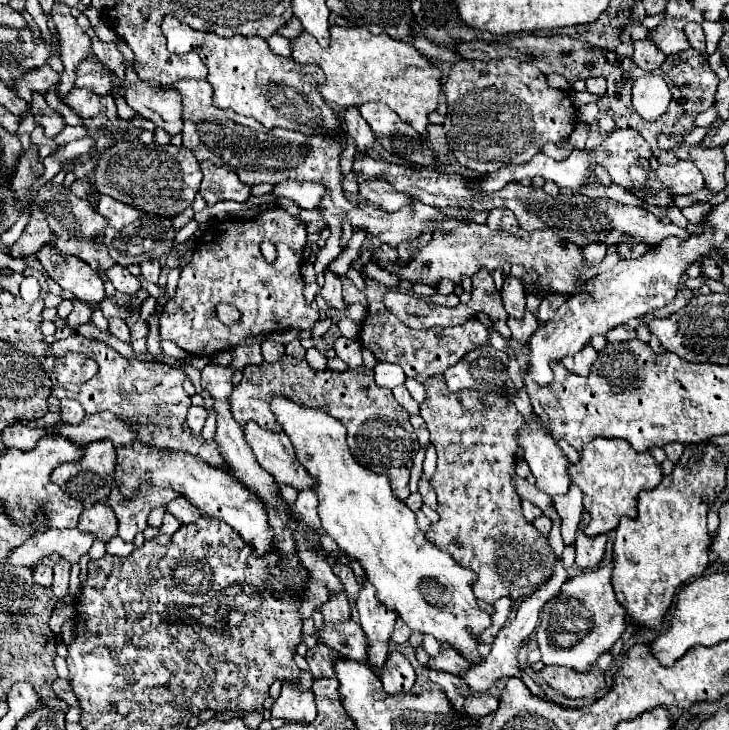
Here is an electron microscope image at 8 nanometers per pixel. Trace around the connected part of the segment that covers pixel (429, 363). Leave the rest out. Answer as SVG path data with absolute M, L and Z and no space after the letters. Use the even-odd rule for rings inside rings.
M366 278L364 294L368 298L368 312L362 320L358 342L366 350L370 350L378 362L392 362L392 364L402 366L406 378L414 378L418 382L424 382L426 378L440 374L446 368L454 366L466 352L488 344L488 330L476 318L472 318L460 326L412 330L406 324L402 324L390 310L386 310L384 302L382 302L382 298L386 294L386 286L378 284L376 280Z

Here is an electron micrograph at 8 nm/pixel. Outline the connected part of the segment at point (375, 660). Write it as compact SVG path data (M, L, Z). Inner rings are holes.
M370 582L362 584L362 590L356 600L356 608L360 614L360 626L366 632L366 642L368 642L366 664L382 666L388 658L390 636L392 636L392 628L398 614L380 602Z

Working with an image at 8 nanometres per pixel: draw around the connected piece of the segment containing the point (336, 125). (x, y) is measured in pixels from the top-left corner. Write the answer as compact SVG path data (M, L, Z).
M166 16L162 28L166 32L170 52L184 54L188 50L196 50L202 62L208 66L208 82L214 88L216 108L252 116L266 128L286 128L302 134L324 136L338 136L344 132L338 116L318 92L318 86L324 80L318 66L300 66L292 58L274 54L268 42L260 36L220 38L214 32L192 30L174 16Z

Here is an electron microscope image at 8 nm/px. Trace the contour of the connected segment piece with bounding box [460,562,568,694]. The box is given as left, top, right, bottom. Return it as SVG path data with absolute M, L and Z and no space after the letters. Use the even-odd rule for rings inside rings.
M558 562L556 568L554 568L554 574L550 576L550 580L548 580L544 586L540 586L532 596L528 596L526 600L522 600L522 602L518 604L518 610L516 610L516 614L512 616L512 620L508 620L506 626L498 632L498 636L496 636L496 640L494 640L494 644L492 644L492 652L490 652L490 656L488 656L482 664L474 666L472 670L466 670L466 674L460 674L462 680L468 684L468 688L470 688L472 692L478 694L478 692L486 692L486 690L490 690L500 678L510 678L510 676L520 678L518 648L520 648L520 644L522 644L522 642L524 642L524 640L536 630L540 608L546 604L546 600L550 600L554 594L558 594L558 588L560 588L566 580L568 580L568 572L564 570L562 562Z

